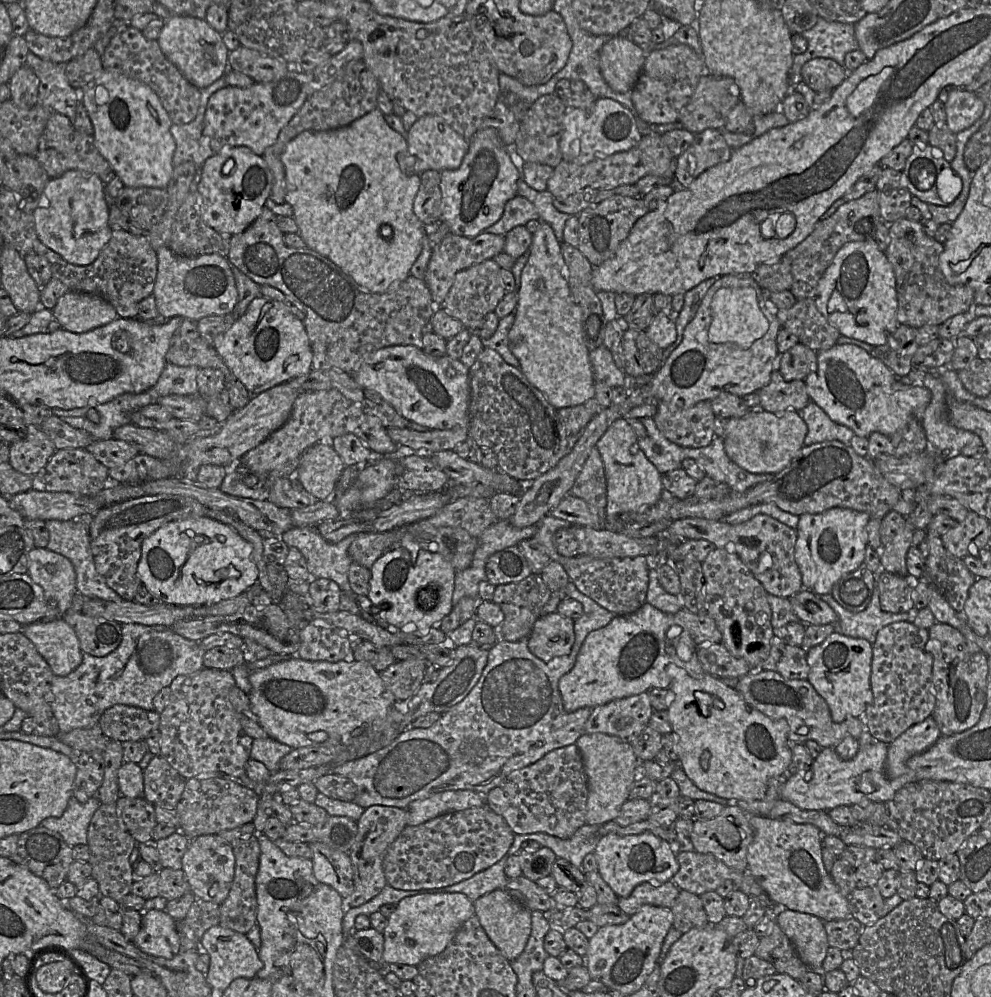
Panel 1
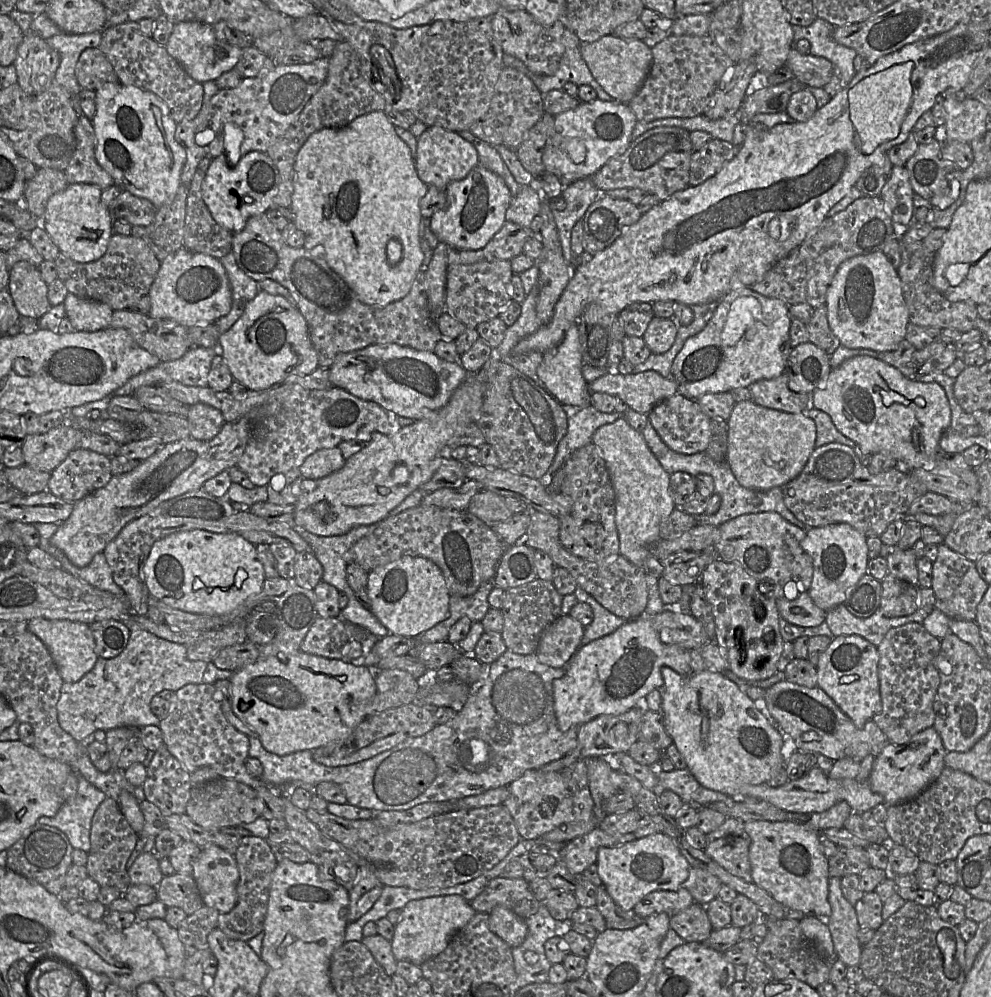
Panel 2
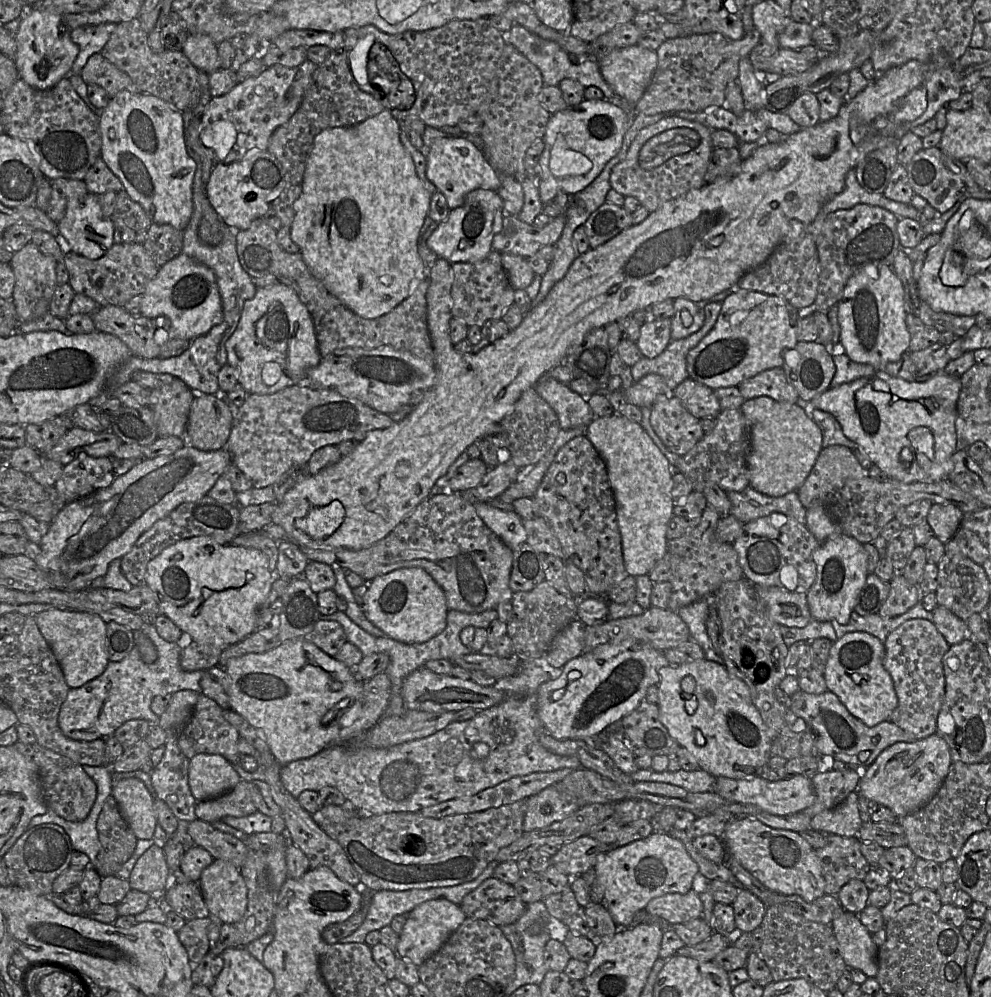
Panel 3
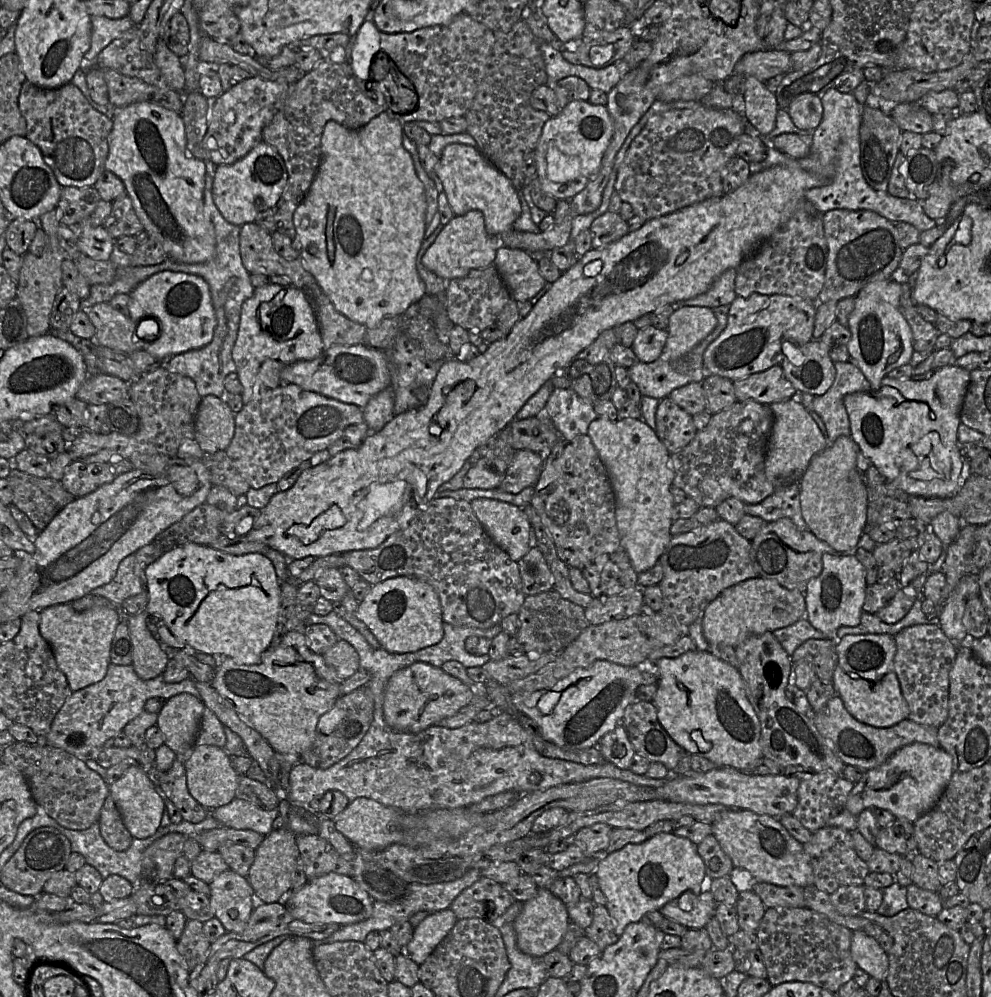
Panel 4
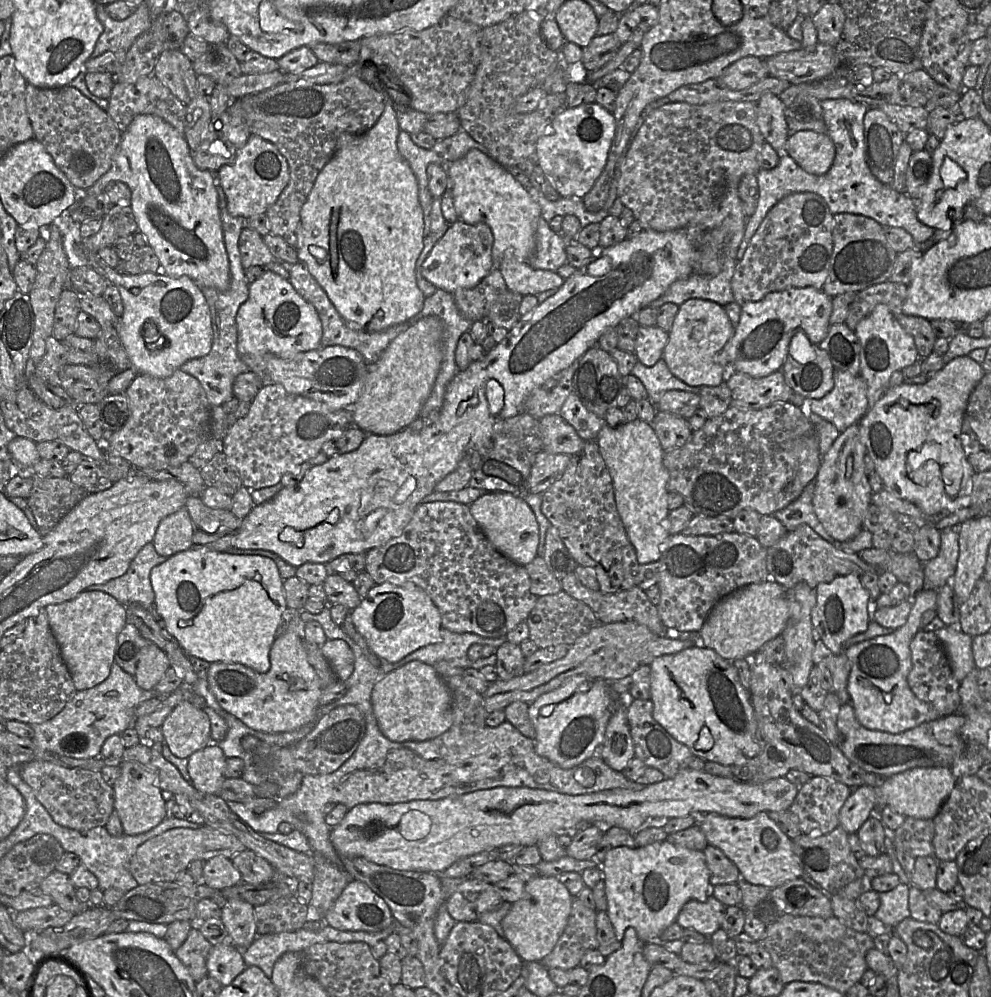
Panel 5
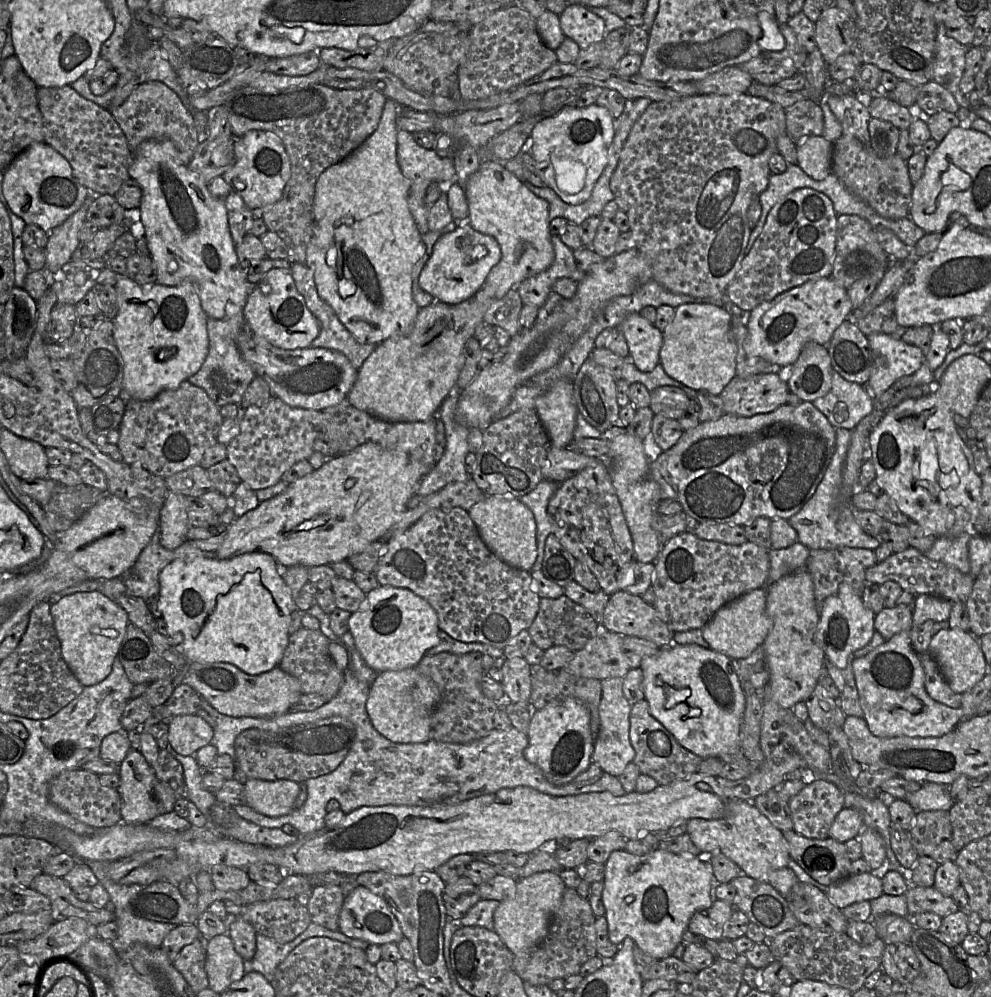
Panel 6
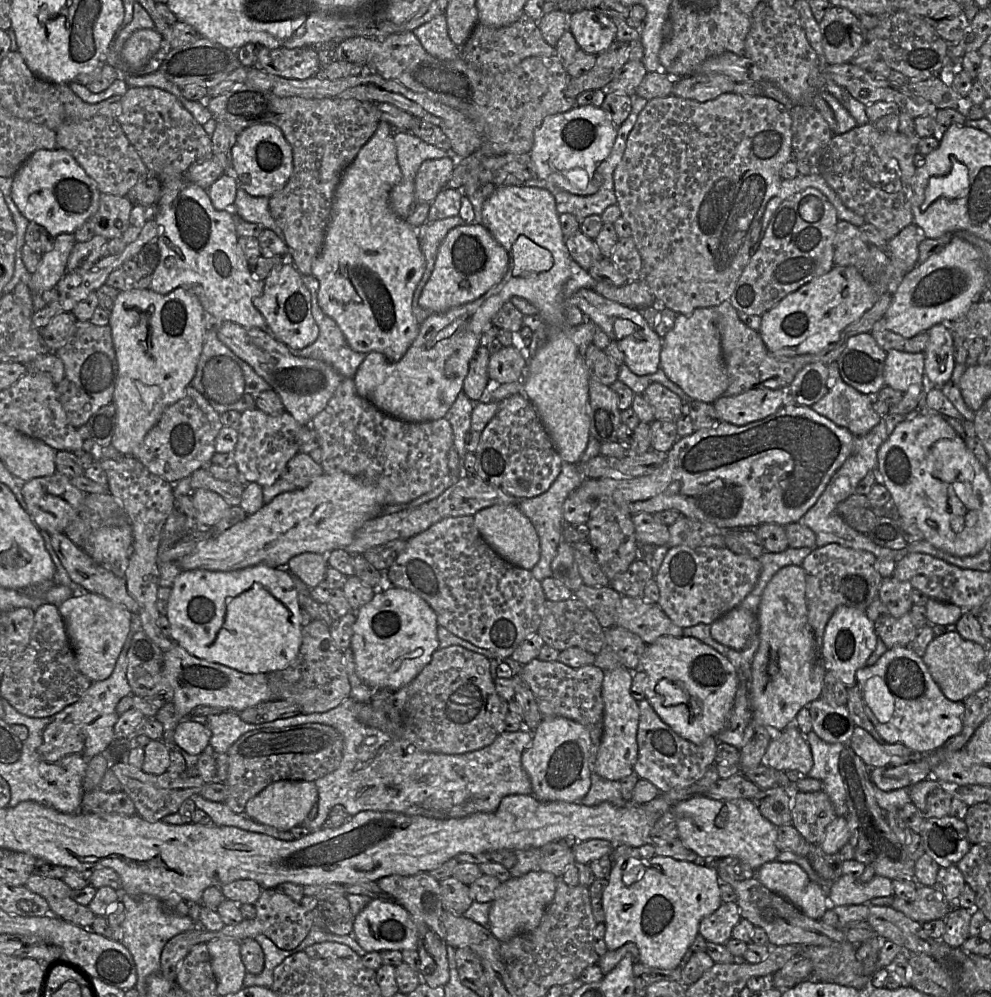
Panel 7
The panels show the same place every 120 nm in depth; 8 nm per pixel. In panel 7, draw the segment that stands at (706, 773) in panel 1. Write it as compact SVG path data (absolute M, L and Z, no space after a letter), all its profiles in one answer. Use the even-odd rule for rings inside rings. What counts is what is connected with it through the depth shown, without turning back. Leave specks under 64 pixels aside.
M662 636L646 645L639 669L646 673L644 699L679 736L701 744L726 728L739 679L725 656L693 637Z

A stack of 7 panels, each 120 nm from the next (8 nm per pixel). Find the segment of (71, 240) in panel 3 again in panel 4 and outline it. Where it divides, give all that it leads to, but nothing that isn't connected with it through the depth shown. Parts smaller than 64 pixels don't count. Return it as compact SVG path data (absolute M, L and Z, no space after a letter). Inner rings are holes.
M90 217L83 220L78 227L80 252L94 260L109 260L116 239L103 226L93 226Z

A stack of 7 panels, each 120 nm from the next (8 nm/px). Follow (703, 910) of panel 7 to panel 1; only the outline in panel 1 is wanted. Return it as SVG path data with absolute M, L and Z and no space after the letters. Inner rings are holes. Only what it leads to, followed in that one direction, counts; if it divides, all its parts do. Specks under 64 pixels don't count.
M651 833L626 836L606 834L592 853L597 862L597 872L619 898L628 897L637 885L644 882L666 883L679 870L676 854L669 842Z

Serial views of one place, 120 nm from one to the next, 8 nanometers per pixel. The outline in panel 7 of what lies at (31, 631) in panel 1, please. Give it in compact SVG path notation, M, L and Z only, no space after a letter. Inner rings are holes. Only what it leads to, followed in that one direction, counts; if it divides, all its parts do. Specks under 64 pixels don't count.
M87 592L73 596L58 606L73 648L79 671L91 682L107 679L130 632L132 613L106 597Z

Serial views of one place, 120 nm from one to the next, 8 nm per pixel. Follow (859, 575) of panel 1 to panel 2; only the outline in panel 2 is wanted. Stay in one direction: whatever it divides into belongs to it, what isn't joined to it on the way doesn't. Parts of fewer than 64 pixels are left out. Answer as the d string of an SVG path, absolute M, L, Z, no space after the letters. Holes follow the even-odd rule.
M868 572L847 591L844 606L859 618L867 618L880 606L881 582Z

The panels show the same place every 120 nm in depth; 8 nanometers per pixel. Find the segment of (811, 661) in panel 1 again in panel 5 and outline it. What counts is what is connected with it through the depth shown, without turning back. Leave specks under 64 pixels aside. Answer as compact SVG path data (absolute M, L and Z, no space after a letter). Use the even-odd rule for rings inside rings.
M921 590L911 599L912 608L903 626L890 634L854 644L845 652L851 663L848 681L850 703L858 721L870 730L898 734L941 717L934 708L915 696L907 681L912 667L910 643L921 629L923 613L936 610L937 591Z

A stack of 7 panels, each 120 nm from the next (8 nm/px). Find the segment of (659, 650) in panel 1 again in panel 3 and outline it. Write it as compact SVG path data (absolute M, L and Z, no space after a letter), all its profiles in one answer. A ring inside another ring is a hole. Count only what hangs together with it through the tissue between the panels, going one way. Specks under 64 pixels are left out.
M635 639L583 652L563 666L559 678L538 688L537 713L544 730L557 740L596 739L638 707L648 688L659 684L659 670L667 665L662 651Z

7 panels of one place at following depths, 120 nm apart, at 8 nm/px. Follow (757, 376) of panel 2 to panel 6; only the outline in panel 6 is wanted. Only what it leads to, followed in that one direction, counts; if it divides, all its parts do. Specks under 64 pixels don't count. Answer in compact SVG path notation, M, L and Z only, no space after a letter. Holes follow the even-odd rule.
M831 277L808 281L751 311L746 326L748 339L745 342L745 352L749 357L761 358L782 368L789 368L797 361L808 342L827 346L835 330L848 319L853 310L847 289L838 285Z

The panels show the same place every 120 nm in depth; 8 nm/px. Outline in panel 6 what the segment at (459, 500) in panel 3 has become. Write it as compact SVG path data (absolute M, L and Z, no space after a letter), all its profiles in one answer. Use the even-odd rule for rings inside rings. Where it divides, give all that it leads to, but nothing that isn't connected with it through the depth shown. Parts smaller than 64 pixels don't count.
M460 507L447 509L434 509L425 513L412 527L406 531L393 535L387 540L387 552L382 556L374 570L374 574L380 585L389 585L397 588L407 588L415 594L424 598L436 611L438 616L438 627L445 631L452 638L461 642L479 642L488 644L499 649L504 649L510 641L516 637L521 631L528 630L533 623L540 603L540 596L536 593L534 580L529 571L516 569L497 558L482 541L477 527L469 516L469 512Z

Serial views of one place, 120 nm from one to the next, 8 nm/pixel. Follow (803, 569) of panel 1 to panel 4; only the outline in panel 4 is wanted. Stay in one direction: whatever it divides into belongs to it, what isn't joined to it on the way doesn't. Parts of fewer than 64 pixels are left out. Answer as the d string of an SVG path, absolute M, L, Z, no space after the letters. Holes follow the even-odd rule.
M855 554L822 556L823 569L819 576L809 580L805 595L806 620L827 639L835 637L841 626L859 625L866 593L865 569Z

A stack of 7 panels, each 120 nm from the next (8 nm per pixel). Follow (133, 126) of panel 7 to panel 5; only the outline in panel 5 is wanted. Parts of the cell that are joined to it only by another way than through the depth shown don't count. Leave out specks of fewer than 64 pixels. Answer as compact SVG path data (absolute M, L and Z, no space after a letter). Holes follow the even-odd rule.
M154 75L140 77L134 83L120 83L115 80L108 102L107 113L121 132L127 129L136 116L151 114L162 118L181 134L184 134L187 114L186 105Z

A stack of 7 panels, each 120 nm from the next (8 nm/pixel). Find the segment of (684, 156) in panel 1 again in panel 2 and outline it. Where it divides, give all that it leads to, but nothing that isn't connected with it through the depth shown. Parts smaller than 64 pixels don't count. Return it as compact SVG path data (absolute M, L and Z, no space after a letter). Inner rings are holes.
M712 138L691 155L689 186L697 186L714 176L737 153L732 143Z

